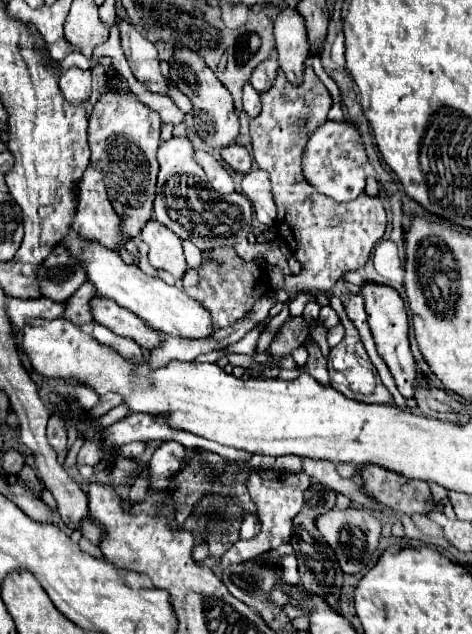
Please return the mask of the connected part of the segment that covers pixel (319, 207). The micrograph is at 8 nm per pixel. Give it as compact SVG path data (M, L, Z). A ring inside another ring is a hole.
M312 67L304 69L304 81L300 85L286 81L284 71L280 69L272 89L262 93L260 115L250 121L254 161L270 175L272 183L272 197L278 209L276 229L302 265L300 275L286 277L284 287L272 291L272 301L286 301L294 293L312 289L328 293L346 271L362 269L366 265L372 247L380 241L386 229L386 211L380 197L360 193L356 201L340 205L332 201L332 197L316 193L300 173L304 141L308 141L308 133L312 133L316 125L322 125L328 119L330 107L332 97Z

